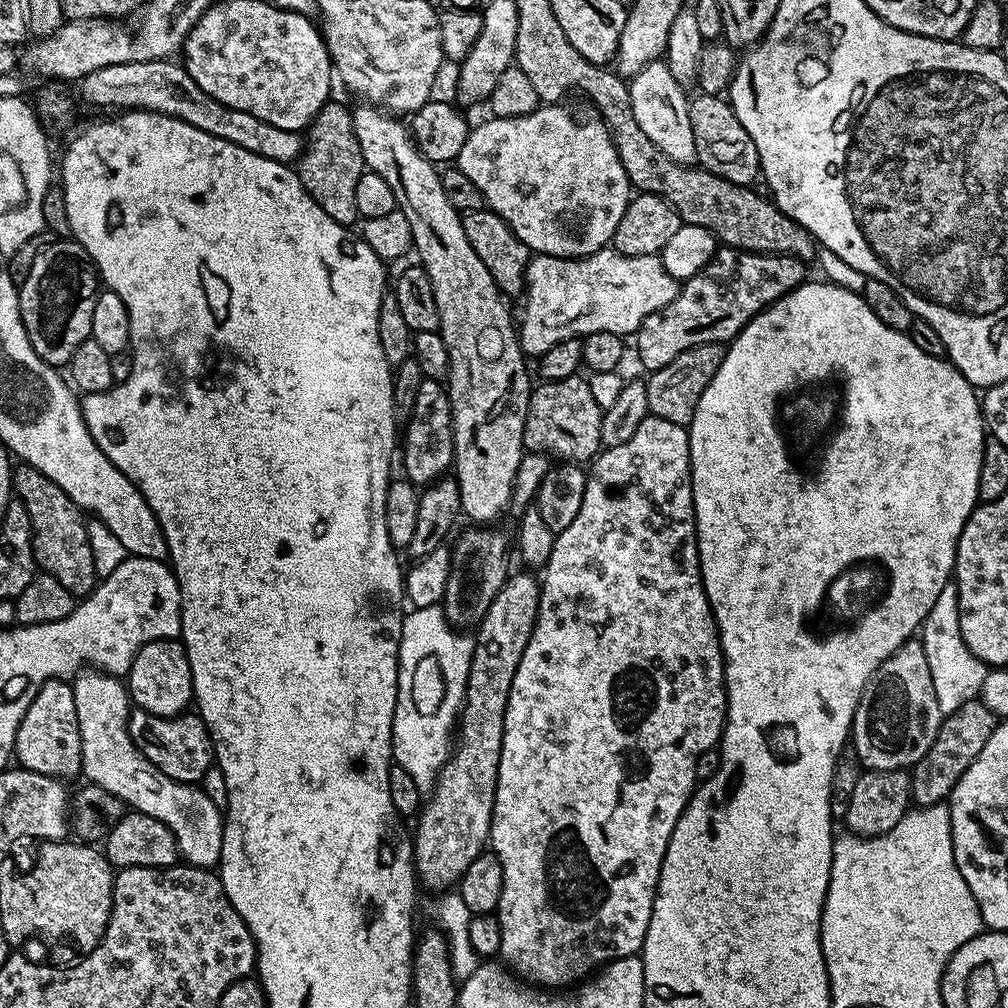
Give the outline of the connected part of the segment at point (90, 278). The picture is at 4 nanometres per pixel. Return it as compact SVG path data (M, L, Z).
M56 238L47 244L34 258L34 266L30 266L30 274L26 274L26 282L18 285L20 293L20 317L26 326L26 334L34 346L34 350L47 364L53 366L71 365L74 350L82 346L82 342L92 335L90 321L94 315L96 295L102 291L98 279L96 265L86 254L86 250L74 238Z

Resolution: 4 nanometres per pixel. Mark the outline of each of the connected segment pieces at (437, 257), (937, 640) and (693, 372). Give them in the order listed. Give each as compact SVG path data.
M367 102L359 105L361 108L353 107L351 109L352 121L354 122L354 134L358 138L358 146L362 146L362 158L364 159L364 167L367 171L378 174L382 178L386 178L386 182L390 185L390 190L394 190L394 198L399 211L406 214L406 222L410 222L410 234L412 235L413 249L418 253L420 251L419 267L426 270L426 274L430 278L430 286L434 286L434 302L438 302L438 318L440 319L439 334L445 340L446 350L449 354L448 377L446 379L446 387L448 389L448 397L450 398L450 406L452 407L452 433L454 434L454 442L456 443L456 454L454 457L454 479L460 488L460 511L465 517L469 516L472 522L477 525L484 526L489 522L496 522L500 515L504 512L504 507L509 507L512 504L512 483L516 480L518 474L518 462L524 456L526 451L524 446L524 423L526 422L526 410L528 409L528 399L532 397L534 387L533 381L528 381L528 368L526 357L523 350L520 348L518 339L518 328L514 323L514 316L508 313L508 308L505 297L502 295L499 286L494 282L494 278L490 278L490 270L486 270L486 266L482 266L482 258L478 258L478 254L474 254L474 246L470 246L470 242L466 239L466 230L461 213L457 212L456 207L451 204L450 198L447 196L447 191L443 188L441 173L438 171L437 165L431 164L425 156L420 153L415 140L412 139L412 134L407 123L404 124L403 119L397 118L395 115L389 114L385 109L379 106L373 106Z
M948 583L942 594L938 594L938 602L934 602L930 614L922 625L922 643L926 650L926 662L930 662L930 674L941 715L953 713L966 701L975 699L979 695L989 667L980 659L974 658L974 654L970 654L962 638L955 583Z
M699 344L678 354L674 362L651 373L646 380L646 402L649 413L658 418L666 418L666 422L691 425L706 386L710 386L718 366L722 366L725 351L725 345L722 344Z

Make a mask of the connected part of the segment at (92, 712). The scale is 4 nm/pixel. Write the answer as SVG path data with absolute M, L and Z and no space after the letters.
M88 670L77 675L71 681L72 695L70 707L74 718L78 722L80 731L80 762L79 767L84 768L87 783L102 786L102 790L110 790L129 809L150 814L150 818L158 818L164 824L170 822L168 828L174 828L176 845L180 856L194 868L215 869L220 862L222 854L222 834L224 822L218 822L222 815L221 809L210 806L210 798L204 792L198 794L198 786L194 784L179 784L177 780L166 778L162 770L158 770L134 746L128 733L128 714L130 711L130 697L125 681L119 676L110 676L107 672Z

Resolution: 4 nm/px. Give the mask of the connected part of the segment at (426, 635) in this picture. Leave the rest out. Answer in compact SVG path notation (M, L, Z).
M440 606L412 608L402 622L398 694L392 723L392 759L395 764L402 766L402 770L406 770L406 774L410 774L410 778L414 778L421 793L431 793L436 785L436 775L442 770L454 747L454 733L458 727L460 708L464 704L466 682L470 674L473 643L471 635L453 628L448 623L443 607Z

